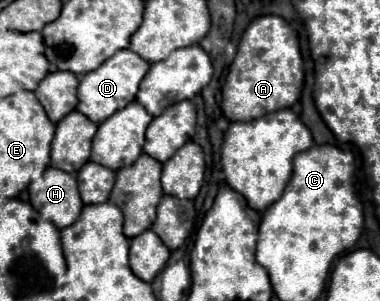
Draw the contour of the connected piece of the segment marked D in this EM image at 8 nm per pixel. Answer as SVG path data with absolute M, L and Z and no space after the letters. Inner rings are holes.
M120 50L112 58L108 58L100 68L88 72L78 88L78 110L88 116L94 124L104 122L110 118L116 110L122 110L126 104L130 104L136 98L140 80L146 76L150 70L150 64L142 60L136 52L132 50Z

